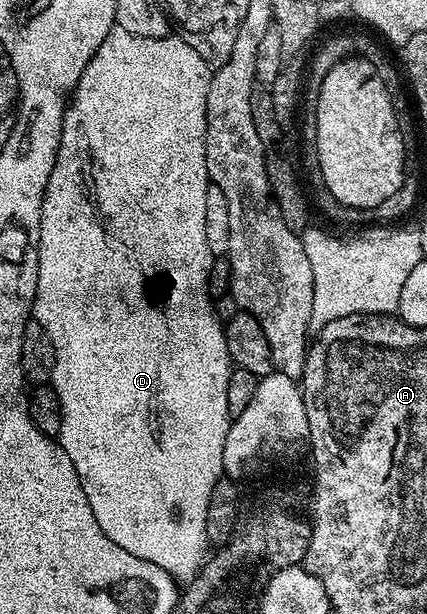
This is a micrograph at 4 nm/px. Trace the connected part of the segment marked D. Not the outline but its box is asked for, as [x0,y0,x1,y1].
[32,27,234,582]

